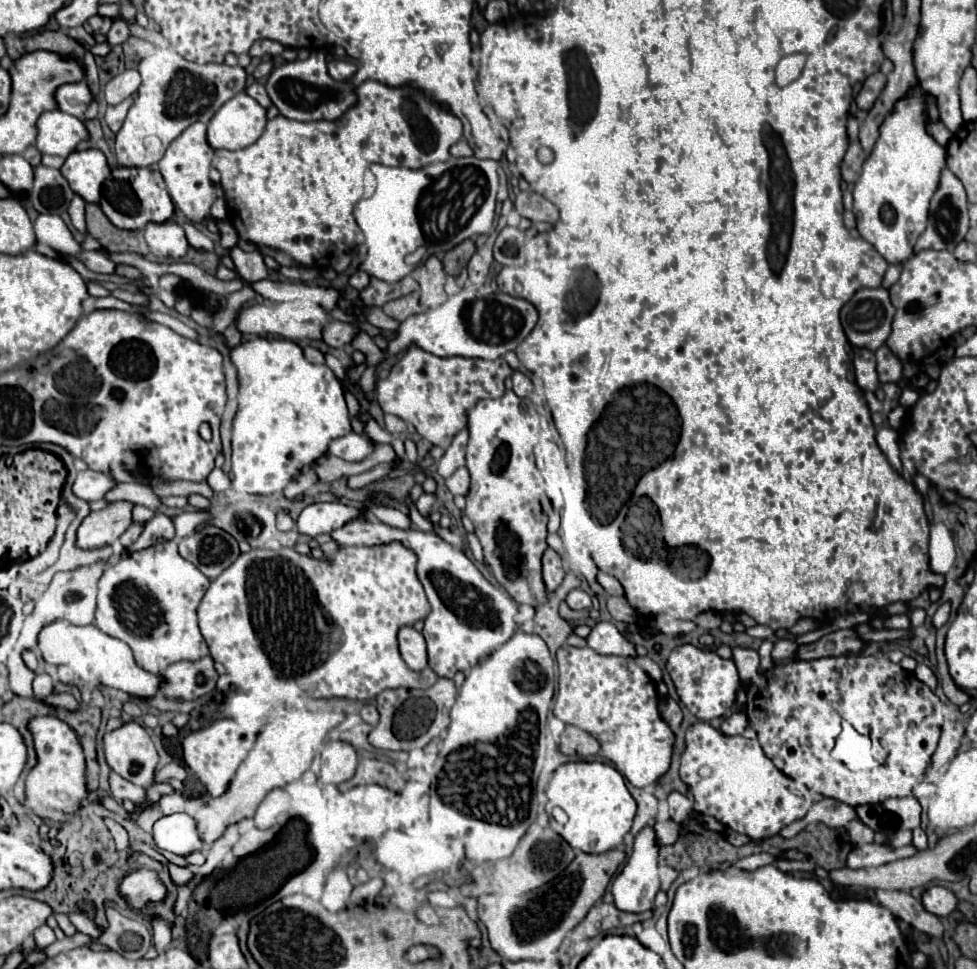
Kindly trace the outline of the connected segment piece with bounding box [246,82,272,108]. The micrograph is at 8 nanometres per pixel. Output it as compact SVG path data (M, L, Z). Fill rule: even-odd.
M254 82L252 86L248 86L246 88L246 92L260 104L260 106L264 106L264 108L270 108L272 106L272 100L268 98L268 92L266 92L266 88L264 88L264 84L260 84L260 82Z

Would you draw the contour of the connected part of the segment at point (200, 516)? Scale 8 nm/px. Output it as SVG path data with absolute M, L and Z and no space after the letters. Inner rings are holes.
M184 512L174 518L174 528L176 528L176 540L192 534L198 524L208 522L210 514L208 512Z

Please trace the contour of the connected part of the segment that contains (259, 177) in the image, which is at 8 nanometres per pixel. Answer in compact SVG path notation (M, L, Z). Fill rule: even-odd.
M366 80L364 84L358 86L356 92L360 94L360 102L352 110L348 110L344 114L344 118L340 118L336 122L328 122L328 120L296 122L296 120L288 120L284 116L276 116L276 118L272 118L266 124L264 134L254 144L250 144L250 146L246 146L242 150L216 150L214 152L212 166L222 174L222 184L226 188L226 200L228 200L228 220L232 222L232 226L236 228L240 238L244 238L244 240L248 240L252 244L258 244L258 246L282 250L300 266L310 266L310 268L334 266L342 256L346 256L350 250L354 250L356 246L360 246L364 242L362 230L358 228L352 210L354 210L356 202L362 198L362 178L364 178L366 168L370 164L374 164L374 162L384 164L384 166L406 166L406 168L420 168L420 166L426 166L426 164L432 164L432 162L444 162L444 160L450 158L450 146L456 144L462 138L462 122L456 116L448 114L438 104L434 104L422 90L416 90L412 86L390 88L386 84L380 84L380 82L374 82L374 80Z

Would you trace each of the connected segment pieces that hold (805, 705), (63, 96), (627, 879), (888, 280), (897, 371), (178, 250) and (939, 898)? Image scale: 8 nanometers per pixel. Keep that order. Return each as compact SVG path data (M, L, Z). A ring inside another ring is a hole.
M844 654L816 660L778 660L772 670L764 672L764 686L748 696L746 716L750 726L758 734L758 742L764 754L786 776L802 782L808 790L822 796L840 800L848 806L876 804L886 798L910 796L912 786L922 778L930 756L936 750L942 726L942 702L940 698L920 682L912 672L900 668L892 660L878 654ZM848 720L858 732L872 738L874 760L878 766L868 772L850 772L842 762L830 756L834 738L840 734L840 722Z
M84 80L74 84L62 84L56 94L56 104L62 112L68 112L76 118L84 118L84 112L92 100L92 92L88 90L88 84Z
M644 826L636 838L634 838L634 848L632 854L622 868L622 872L616 876L612 884L612 896L614 904L622 912L646 912L654 908L654 896L660 890L660 878L658 878L658 842L656 842L656 832L652 826Z
M890 264L888 270L886 270L886 274L884 274L882 286L884 286L884 288L890 288L892 284L898 282L898 278L900 278L900 266L898 266L898 264Z
M882 346L880 350L876 350L876 360L878 360L880 382L900 382L902 380L902 362L898 356L892 354L888 346Z
M164 222L164 226L148 224L144 238L156 258L182 258L190 248L184 230L176 222Z
M944 886L928 888L922 896L922 902L924 902L924 908L936 916L948 916L958 906L958 898Z

